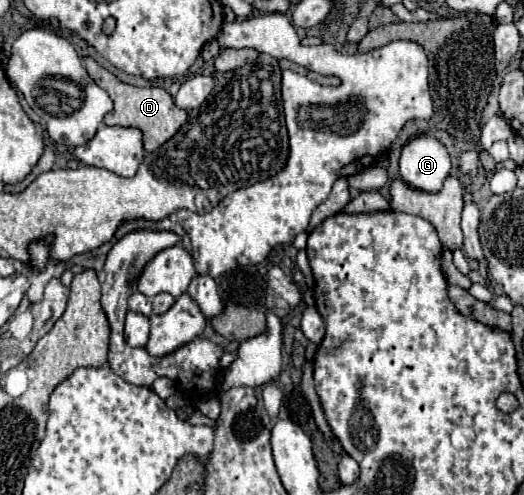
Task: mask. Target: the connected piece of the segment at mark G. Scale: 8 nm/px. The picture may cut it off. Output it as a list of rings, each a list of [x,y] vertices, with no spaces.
[[[432,137],[410,139],[400,157],[400,179],[416,191],[440,191],[450,175],[446,147]]]

